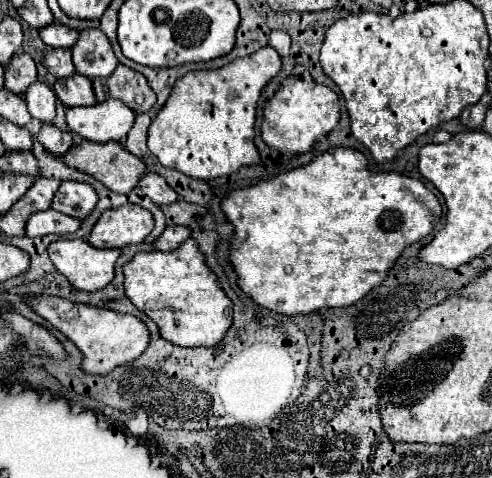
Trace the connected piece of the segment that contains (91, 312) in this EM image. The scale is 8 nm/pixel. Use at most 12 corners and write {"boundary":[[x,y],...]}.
{"boundary":[[60,296],[24,302],[84,356],[88,374],[136,360],[148,330],[136,316]]}

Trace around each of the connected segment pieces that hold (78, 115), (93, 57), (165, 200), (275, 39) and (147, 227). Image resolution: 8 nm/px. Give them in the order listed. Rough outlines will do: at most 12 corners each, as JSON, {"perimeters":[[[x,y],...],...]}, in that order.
{"perimeters":[[[120,100],[66,108],[68,130],[122,142],[134,112]],[[82,30],[70,48],[74,68],[88,78],[118,66],[100,30]],[[146,172],[138,186],[156,206],[172,204],[178,194],[162,176]],[[272,30],[268,44],[288,56],[290,36],[282,30]],[[146,208],[104,210],[88,242],[94,248],[140,244],[152,232]]]}

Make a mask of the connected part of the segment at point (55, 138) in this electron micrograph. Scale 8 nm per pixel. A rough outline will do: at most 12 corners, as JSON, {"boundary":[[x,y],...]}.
{"boundary":[[42,124],[34,136],[48,152],[68,152],[72,134]]}

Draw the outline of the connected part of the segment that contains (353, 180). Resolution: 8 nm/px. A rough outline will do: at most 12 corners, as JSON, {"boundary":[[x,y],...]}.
{"boundary":[[330,148],[232,190],[230,264],[284,316],[354,304],[442,212]]}

